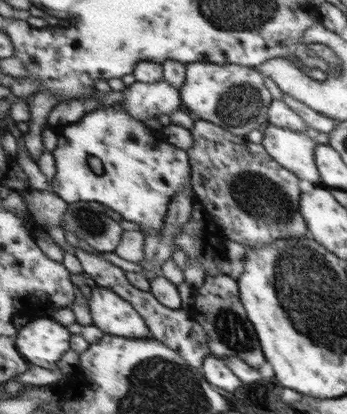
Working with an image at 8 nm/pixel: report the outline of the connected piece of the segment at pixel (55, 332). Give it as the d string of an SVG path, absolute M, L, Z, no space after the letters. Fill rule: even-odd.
M36 316L21 328L20 352L29 363L57 371L58 362L72 348L72 335L66 325L52 316Z

